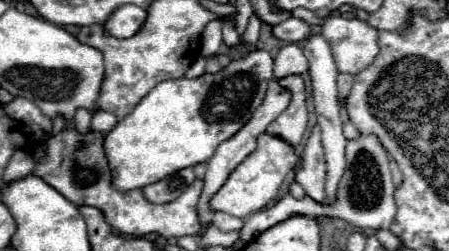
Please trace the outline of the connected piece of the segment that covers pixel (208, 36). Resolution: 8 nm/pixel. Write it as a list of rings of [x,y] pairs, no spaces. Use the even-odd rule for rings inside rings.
[[[213,19],[205,25],[203,35],[201,35],[201,55],[203,57],[211,57],[217,55],[219,49],[223,45],[223,37],[221,37],[221,21]]]

